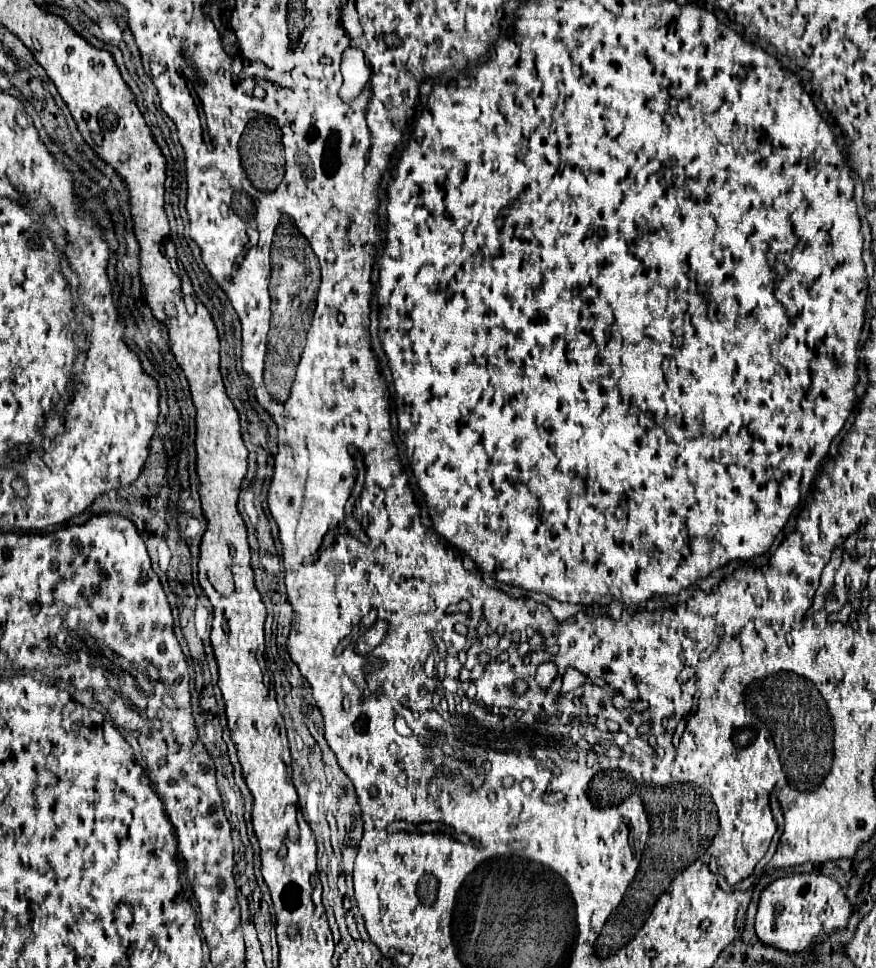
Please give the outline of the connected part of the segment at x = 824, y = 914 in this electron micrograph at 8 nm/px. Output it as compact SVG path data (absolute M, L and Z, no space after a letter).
M818 873L786 875L770 883L760 895L756 935L764 945L774 945L786 951L804 951L822 933L846 927L850 915L852 907L834 879Z

